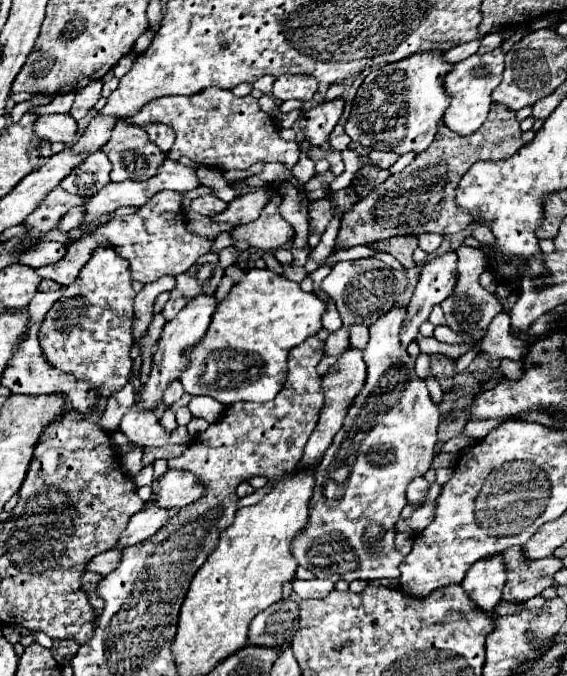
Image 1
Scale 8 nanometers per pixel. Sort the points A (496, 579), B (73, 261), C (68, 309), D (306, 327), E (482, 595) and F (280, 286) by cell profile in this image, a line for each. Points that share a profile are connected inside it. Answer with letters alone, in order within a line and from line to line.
A E
B
C
D F

